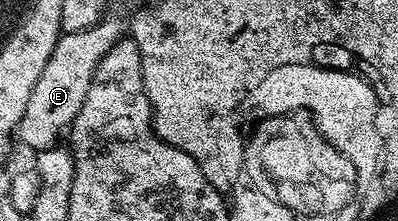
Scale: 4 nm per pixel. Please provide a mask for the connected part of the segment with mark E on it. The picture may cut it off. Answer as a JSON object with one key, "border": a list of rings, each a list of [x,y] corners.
{"border":[[[107,16],[86,31],[66,33],[57,40],[55,50],[51,52],[43,73],[27,100],[27,108],[17,131],[20,141],[22,138],[37,152],[52,148],[60,141],[60,134],[62,137],[82,109],[99,62],[122,36],[120,24]]]}

